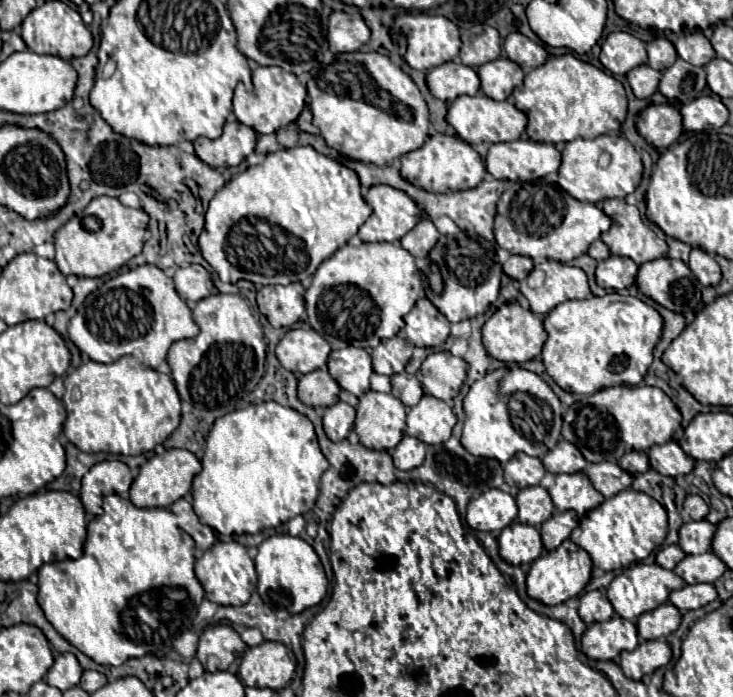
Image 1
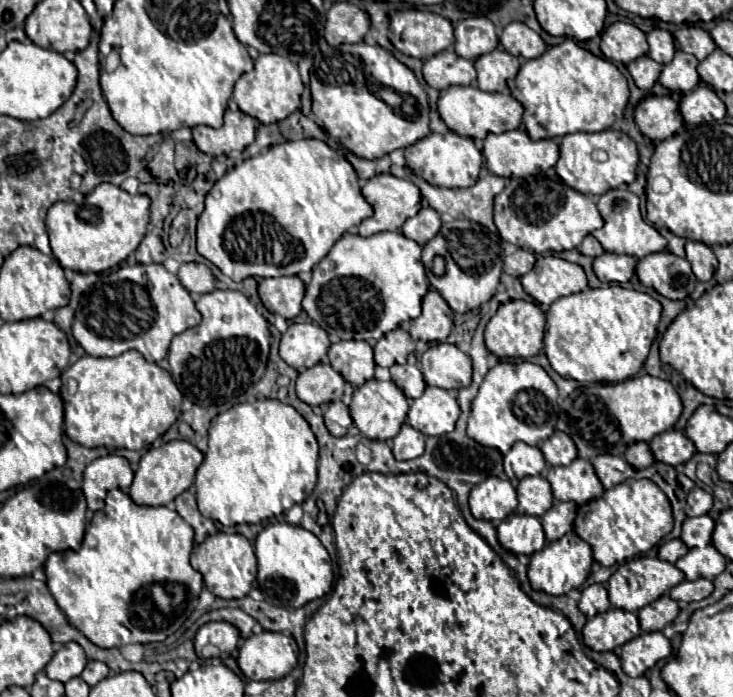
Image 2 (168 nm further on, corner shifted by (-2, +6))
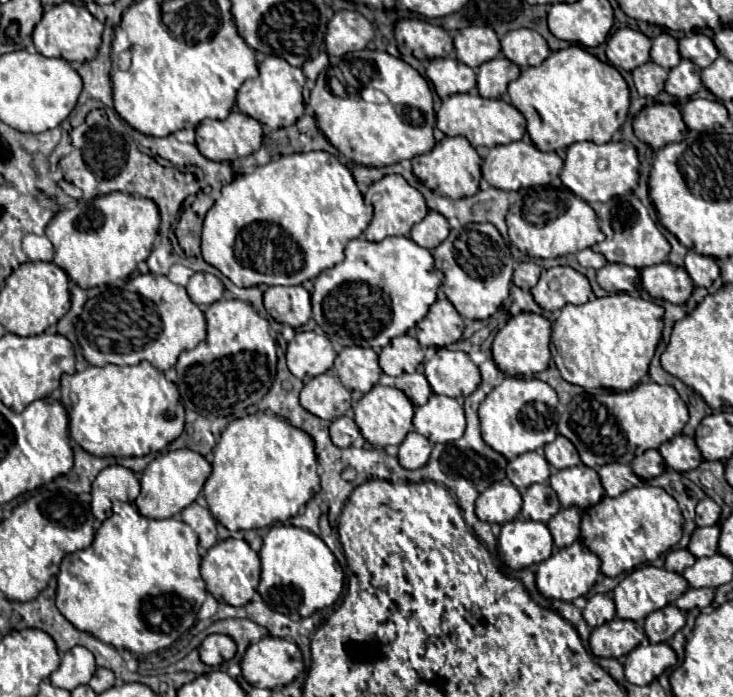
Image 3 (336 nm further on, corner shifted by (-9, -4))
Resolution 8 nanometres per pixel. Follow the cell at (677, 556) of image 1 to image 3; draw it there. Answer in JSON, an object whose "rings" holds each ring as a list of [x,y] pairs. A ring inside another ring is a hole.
{"rings":[[[673,549],[673,551],[667,553],[665,569],[673,571],[673,573],[683,573],[693,563],[695,563],[695,557],[687,549]]]}

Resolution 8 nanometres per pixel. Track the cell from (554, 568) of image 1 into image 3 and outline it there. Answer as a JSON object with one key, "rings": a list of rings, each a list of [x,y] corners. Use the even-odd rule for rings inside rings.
{"rings":[[[575,541],[573,545],[555,551],[549,559],[539,563],[537,573],[535,573],[537,589],[547,599],[573,601],[577,597],[585,597],[591,591],[591,587],[595,585],[597,577],[599,577],[599,567],[601,567],[599,557],[595,553],[591,553],[581,541]]]}

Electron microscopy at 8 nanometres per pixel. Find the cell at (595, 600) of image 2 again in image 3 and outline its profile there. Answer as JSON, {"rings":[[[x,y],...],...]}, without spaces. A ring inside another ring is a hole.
{"rings":[[[609,593],[593,595],[587,601],[587,607],[583,609],[583,617],[591,627],[601,627],[603,623],[611,621],[615,617],[615,603]]]}

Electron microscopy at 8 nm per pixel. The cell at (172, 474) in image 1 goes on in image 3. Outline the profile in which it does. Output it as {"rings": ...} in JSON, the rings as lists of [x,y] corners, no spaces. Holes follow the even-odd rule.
{"rings":[[[177,449],[177,451],[161,453],[145,467],[143,477],[141,477],[141,493],[135,499],[135,505],[139,513],[149,519],[173,517],[197,499],[209,475],[211,475],[211,465],[205,461],[203,455],[191,449]]]}

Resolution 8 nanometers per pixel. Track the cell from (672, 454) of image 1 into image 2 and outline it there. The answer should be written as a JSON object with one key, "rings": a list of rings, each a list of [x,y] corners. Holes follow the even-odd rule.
{"rings":[[[670,429],[670,431],[656,435],[650,441],[650,449],[652,449],[656,461],[662,461],[662,463],[674,465],[674,467],[686,463],[696,453],[694,443],[678,429]]]}

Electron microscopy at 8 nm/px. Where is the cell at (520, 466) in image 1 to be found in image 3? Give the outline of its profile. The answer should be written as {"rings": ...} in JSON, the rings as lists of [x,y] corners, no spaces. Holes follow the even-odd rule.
{"rings":[[[537,451],[523,453],[511,459],[507,465],[507,477],[519,491],[525,491],[533,483],[547,483],[549,475],[551,475],[549,463]]]}

